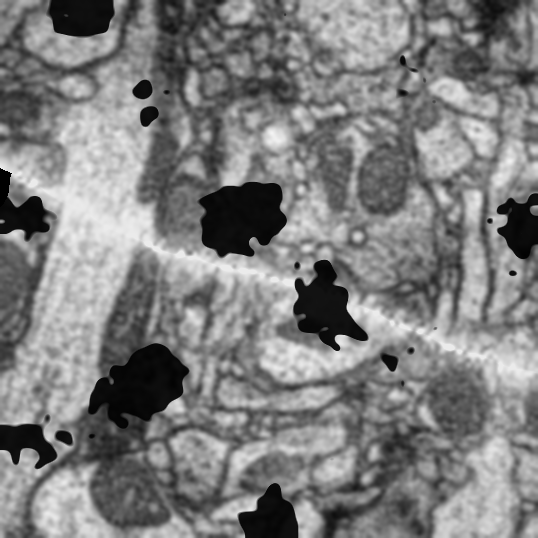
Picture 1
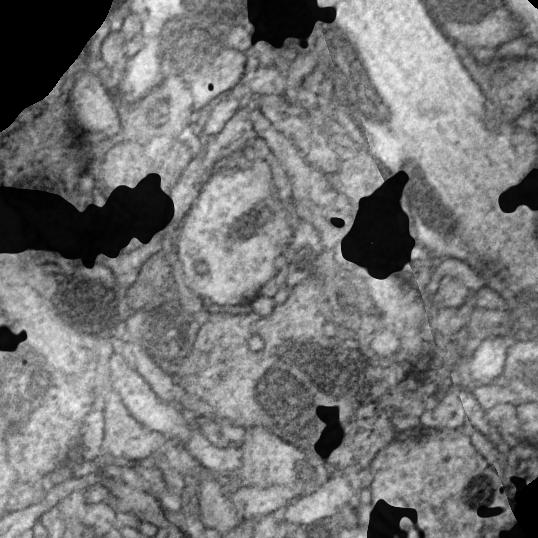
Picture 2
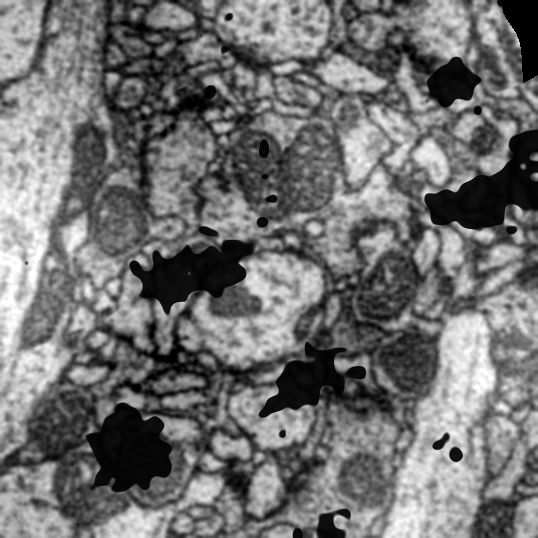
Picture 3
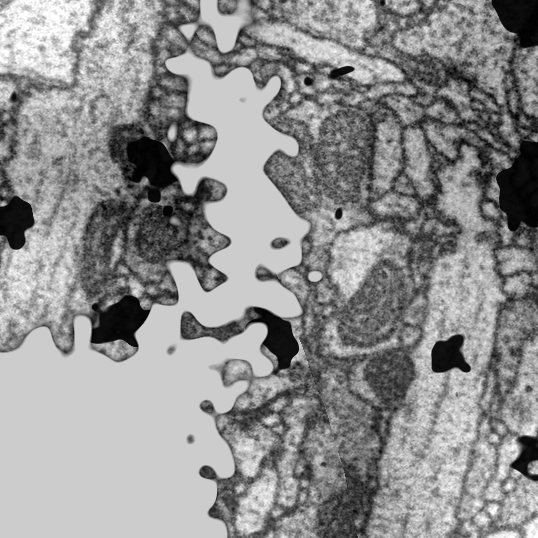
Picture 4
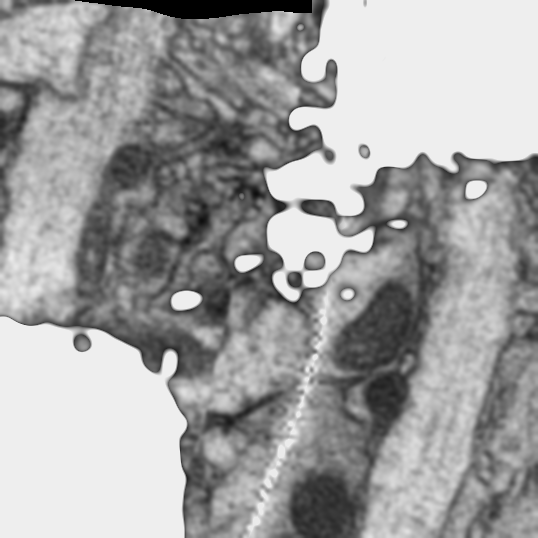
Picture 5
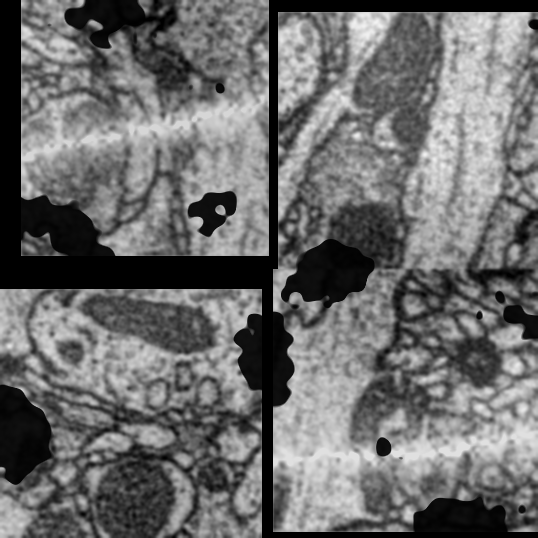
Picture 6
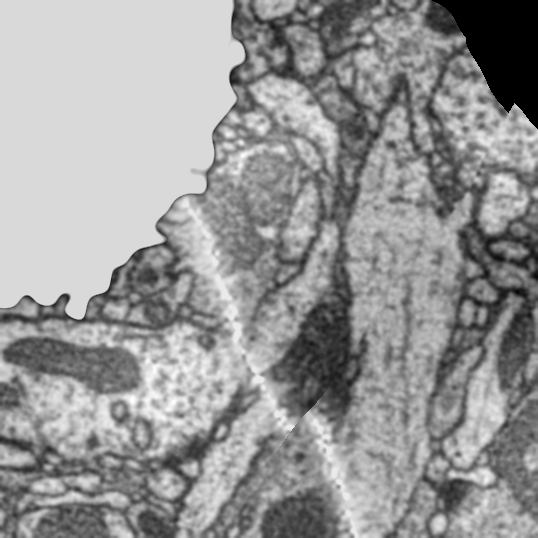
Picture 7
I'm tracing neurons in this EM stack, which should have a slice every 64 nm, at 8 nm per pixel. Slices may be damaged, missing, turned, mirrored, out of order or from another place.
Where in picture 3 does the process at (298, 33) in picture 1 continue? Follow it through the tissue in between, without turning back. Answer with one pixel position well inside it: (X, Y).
(207, 47)

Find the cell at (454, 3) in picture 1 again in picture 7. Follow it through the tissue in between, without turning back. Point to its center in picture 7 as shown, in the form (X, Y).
(309, 47)

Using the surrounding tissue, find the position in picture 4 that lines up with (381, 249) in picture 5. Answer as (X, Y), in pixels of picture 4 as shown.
(370, 225)

